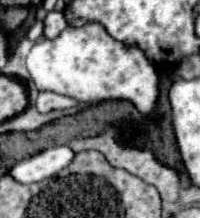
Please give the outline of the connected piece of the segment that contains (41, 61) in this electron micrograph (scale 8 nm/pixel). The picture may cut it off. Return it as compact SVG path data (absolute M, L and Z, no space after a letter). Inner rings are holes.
M67 23L57 37L41 37L27 55L27 71L37 91L59 93L81 103L127 99L145 117L153 115L159 97L159 77L147 55L135 45L113 39L101 23L83 23L81 27Z

